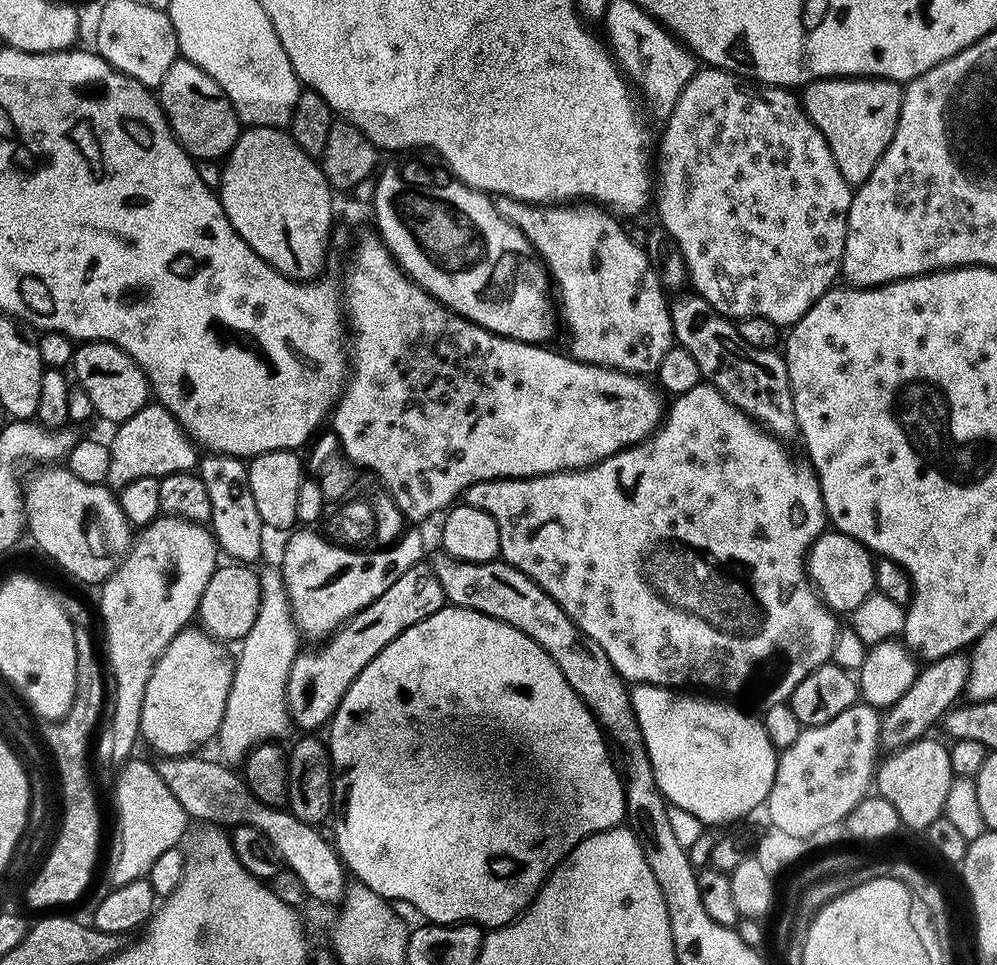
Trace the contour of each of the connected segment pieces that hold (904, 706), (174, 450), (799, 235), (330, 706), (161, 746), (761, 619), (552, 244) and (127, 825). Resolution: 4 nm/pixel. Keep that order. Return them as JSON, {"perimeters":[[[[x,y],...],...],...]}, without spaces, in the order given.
{"perimeters":[[[[964,654],[944,656],[940,660],[925,663],[917,671],[914,686],[898,698],[892,707],[883,713],[880,721],[880,747],[884,750],[905,748],[916,740],[923,740],[932,727],[943,721],[948,709],[953,707],[965,693],[968,684],[969,657]]],[[[150,402],[134,418],[119,425],[110,439],[110,474],[107,483],[113,489],[125,488],[134,478],[165,476],[175,472],[190,472],[198,464],[198,448],[190,439],[184,427],[176,421],[174,414],[159,402]]],[[[700,66],[690,82],[686,82],[678,102],[674,102],[672,113],[663,124],[664,134],[658,138],[660,172],[658,168],[654,176],[654,209],[660,215],[659,227],[665,228],[670,238],[674,238],[676,247],[686,262],[688,278],[696,295],[701,296],[721,316],[761,316],[770,318],[770,322],[781,326],[795,324],[803,318],[806,310],[810,310],[810,306],[814,306],[814,302],[818,302],[818,298],[822,298],[822,294],[833,287],[835,280],[832,279],[841,275],[840,259],[844,256],[850,202],[854,195],[853,185],[842,178],[842,170],[838,170],[838,162],[834,162],[834,154],[822,130],[818,130],[814,121],[804,113],[801,97],[795,91],[762,84],[759,80],[750,80],[737,72]]],[[[421,562],[410,566],[410,570],[406,570],[406,574],[402,574],[398,578],[398,582],[393,582],[383,594],[378,594],[378,598],[374,598],[374,602],[370,602],[370,606],[366,606],[361,612],[355,612],[327,639],[317,643],[320,644],[317,648],[312,648],[309,652],[301,651],[297,655],[296,661],[290,666],[290,674],[286,682],[284,701],[288,704],[289,721],[295,727],[297,724],[298,727],[304,728],[300,730],[308,734],[315,733],[317,731],[315,728],[322,727],[321,729],[323,729],[336,713],[336,707],[340,705],[340,700],[346,694],[346,690],[354,682],[354,678],[358,678],[358,674],[362,674],[365,666],[386,646],[390,646],[390,642],[394,642],[394,638],[398,638],[398,634],[402,634],[402,630],[422,622],[422,618],[430,618],[430,614],[445,607],[445,604],[446,599],[442,585],[438,582],[438,574],[432,569],[431,563]]],[[[189,626],[179,632],[166,646],[166,650],[158,658],[154,670],[150,674],[150,682],[146,682],[146,694],[142,698],[142,718],[140,719],[140,735],[143,743],[148,743],[154,751],[165,756],[191,756],[208,739],[215,737],[220,731],[222,714],[226,710],[226,698],[232,685],[233,665],[230,656],[223,652],[221,645],[205,631],[196,626]]],[[[698,383],[672,401],[672,405],[667,405],[660,427],[648,439],[630,448],[623,448],[602,462],[570,472],[526,476],[523,480],[479,480],[464,492],[463,503],[486,510],[486,514],[498,522],[502,560],[538,582],[538,586],[542,586],[542,590],[556,600],[581,632],[598,642],[606,658],[610,658],[616,673],[625,682],[677,690],[721,688],[725,697],[749,696],[752,700],[761,700],[764,706],[791,701],[798,682],[829,663],[833,659],[832,651],[836,648],[837,617],[831,608],[824,607],[806,575],[808,550],[826,531],[829,523],[824,512],[820,479],[807,463],[796,465],[791,454],[784,449],[787,447],[777,437],[729,402],[714,385]]],[[[496,196],[496,209],[498,214],[502,214],[504,220],[509,220],[521,234],[532,243],[532,250],[544,261],[544,267],[547,268],[551,283],[554,285],[554,296],[558,301],[558,316],[568,327],[568,348],[573,360],[581,360],[587,364],[597,364],[603,368],[617,368],[619,372],[631,372],[633,374],[650,374],[655,373],[662,358],[665,358],[670,349],[674,347],[674,335],[672,332],[672,319],[670,318],[670,310],[668,309],[670,300],[666,295],[665,289],[660,282],[660,273],[656,271],[656,265],[648,256],[647,251],[643,247],[640,248],[634,241],[628,237],[628,232],[619,224],[621,221],[617,219],[611,211],[605,210],[603,207],[597,206],[591,202],[580,202],[575,206],[569,206],[567,203],[553,204],[531,204],[525,200],[519,200],[513,196]]],[[[129,758],[120,765],[116,776],[116,841],[112,844],[112,849],[107,849],[106,860],[108,856],[108,884],[113,888],[126,886],[126,882],[145,879],[154,866],[154,861],[164,853],[165,850],[177,847],[184,836],[184,831],[190,825],[190,817],[186,810],[182,810],[182,802],[170,794],[170,786],[162,782],[158,774],[155,763],[147,764],[144,760]]]]}

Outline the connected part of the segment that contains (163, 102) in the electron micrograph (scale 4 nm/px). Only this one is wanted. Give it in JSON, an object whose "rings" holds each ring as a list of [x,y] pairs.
{"rings":[[[179,58],[166,70],[166,78],[162,78],[158,89],[160,107],[164,110],[164,117],[176,135],[176,140],[184,147],[184,151],[196,160],[219,161],[227,157],[240,137],[242,125],[236,117],[236,111],[232,109],[230,98],[194,62]]]}

